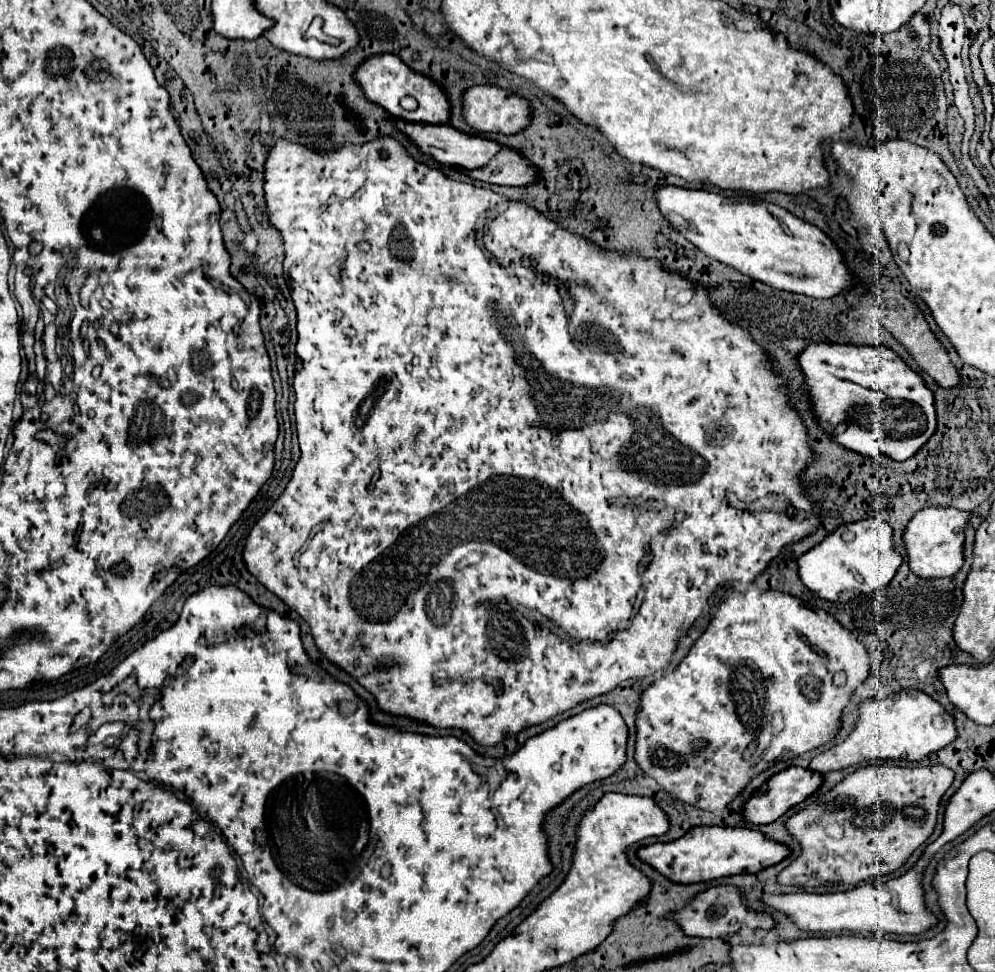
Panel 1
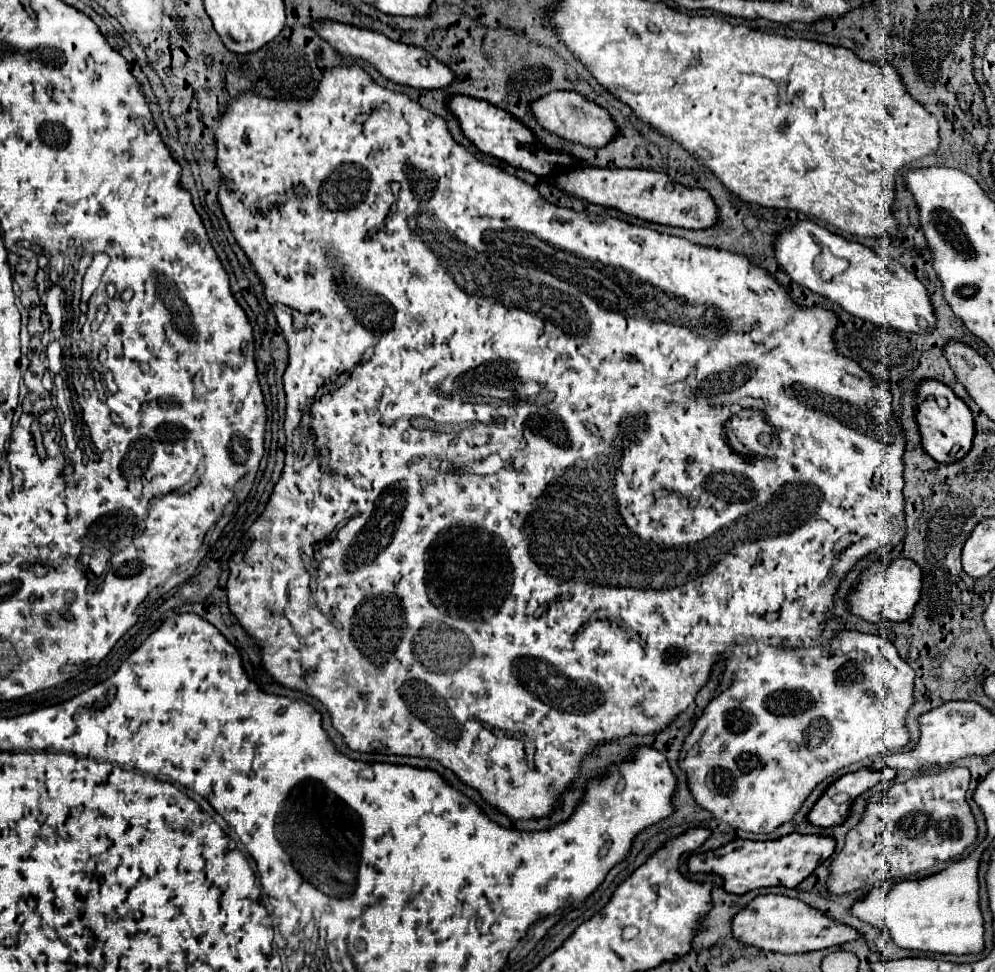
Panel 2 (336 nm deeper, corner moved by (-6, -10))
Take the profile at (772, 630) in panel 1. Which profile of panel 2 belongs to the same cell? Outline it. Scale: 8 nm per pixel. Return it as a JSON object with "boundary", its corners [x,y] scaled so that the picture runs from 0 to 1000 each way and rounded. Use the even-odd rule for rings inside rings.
{"boundary":[[[848,648],[832,665],[816,665],[816,667],[774,667],[774,665],[770,665],[770,667],[760,669],[756,673],[756,679],[750,681],[746,685],[746,689],[742,691],[736,706],[710,726],[708,735],[702,739],[697,751],[693,753],[693,757],[687,763],[681,786],[691,796],[691,809],[695,813],[697,823],[706,831],[714,833],[720,842],[728,842],[728,846],[732,846],[738,852],[746,852],[752,856],[770,856],[770,858],[778,856],[782,850],[786,850],[788,846],[794,846],[798,842],[798,837],[806,831],[808,823],[814,819],[814,815],[828,800],[840,796],[844,790],[850,790],[850,788],[864,784],[868,780],[874,780],[878,776],[886,776],[886,774],[894,774],[894,772],[903,774],[915,763],[915,755],[911,749],[911,735],[921,722],[919,695],[921,695],[921,691],[903,675],[901,665],[880,652],[864,652],[864,650]]]}

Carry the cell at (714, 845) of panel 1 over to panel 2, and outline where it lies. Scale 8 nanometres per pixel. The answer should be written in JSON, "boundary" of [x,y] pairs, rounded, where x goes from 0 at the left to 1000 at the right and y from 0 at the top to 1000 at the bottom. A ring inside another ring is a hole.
{"boundary":[[[792,858],[782,864],[758,866],[758,864],[738,864],[726,872],[710,877],[708,881],[693,881],[693,897],[718,897],[728,903],[728,916],[736,920],[750,920],[762,914],[788,912],[800,914],[810,905],[828,885],[838,877],[840,864],[836,860],[814,860],[814,858]]]}

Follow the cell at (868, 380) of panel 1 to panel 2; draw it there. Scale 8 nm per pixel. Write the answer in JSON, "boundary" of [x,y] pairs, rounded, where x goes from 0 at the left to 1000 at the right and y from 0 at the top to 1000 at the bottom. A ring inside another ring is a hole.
{"boundary":[[[927,393],[923,397],[923,426],[921,426],[927,459],[941,475],[963,475],[967,473],[979,453],[979,428],[969,412],[965,412],[953,397],[947,393]]]}

